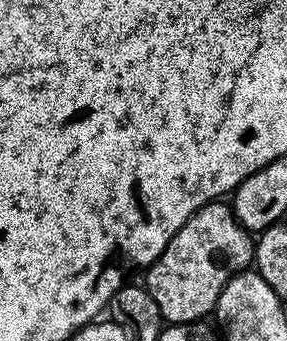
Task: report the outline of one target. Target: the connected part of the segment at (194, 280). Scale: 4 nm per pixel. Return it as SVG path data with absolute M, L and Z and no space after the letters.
M218 199L209 205L203 206L167 243L167 247L148 266L143 284L148 289L151 299L159 303L159 311L166 322L174 325L188 325L200 322L214 312L217 308L217 300L223 291L223 287L236 273L246 272L253 265L254 238L248 229L243 228L233 214L232 208L224 200Z

